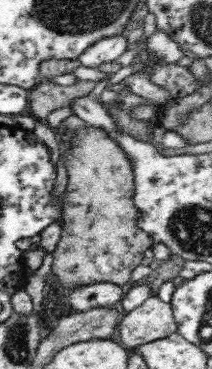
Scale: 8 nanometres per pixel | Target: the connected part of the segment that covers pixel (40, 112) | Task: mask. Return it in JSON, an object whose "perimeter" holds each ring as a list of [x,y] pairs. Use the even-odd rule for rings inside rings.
{"perimeter":[[[79,79],[71,85],[59,85],[42,80],[30,91],[28,103],[36,120],[47,121],[53,110],[60,108],[68,112],[71,99],[87,95],[96,82],[90,79]]]}

